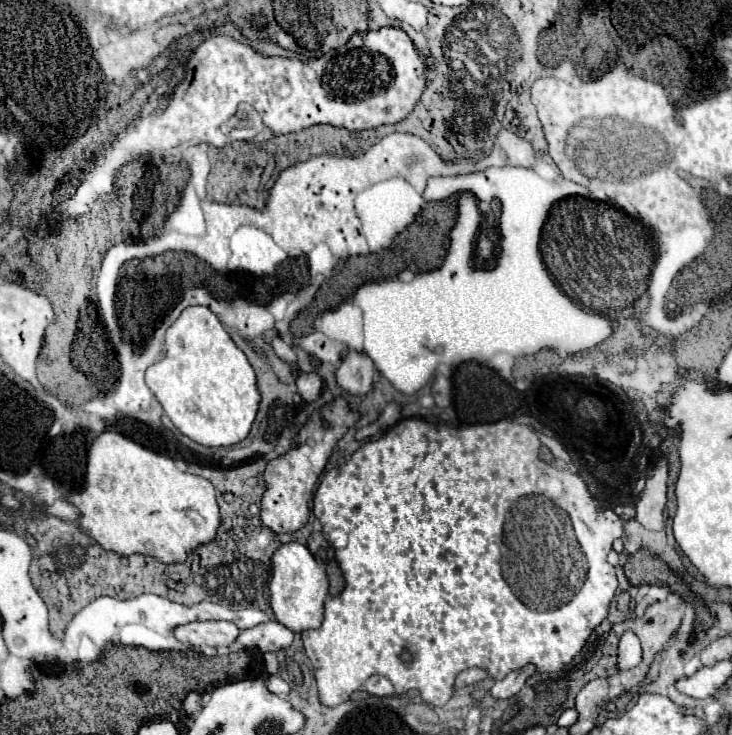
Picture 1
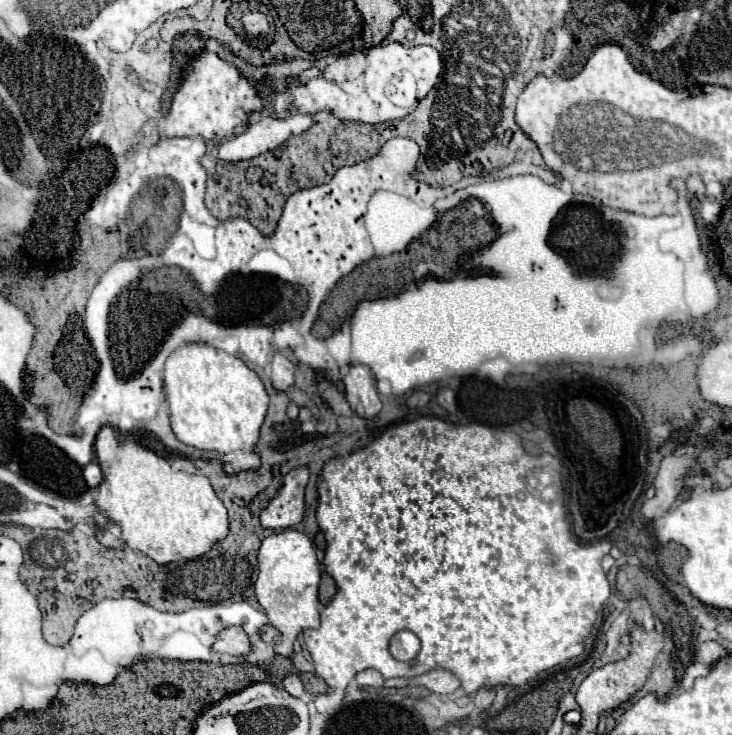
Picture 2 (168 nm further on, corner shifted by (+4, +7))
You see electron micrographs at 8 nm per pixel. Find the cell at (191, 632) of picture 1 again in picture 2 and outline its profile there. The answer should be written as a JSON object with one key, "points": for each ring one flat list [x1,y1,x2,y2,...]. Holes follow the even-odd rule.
{"points":[[229,626,227,630,219,632,219,638,215,638,213,650,233,656,245,656,249,654,249,636,239,626]]}

